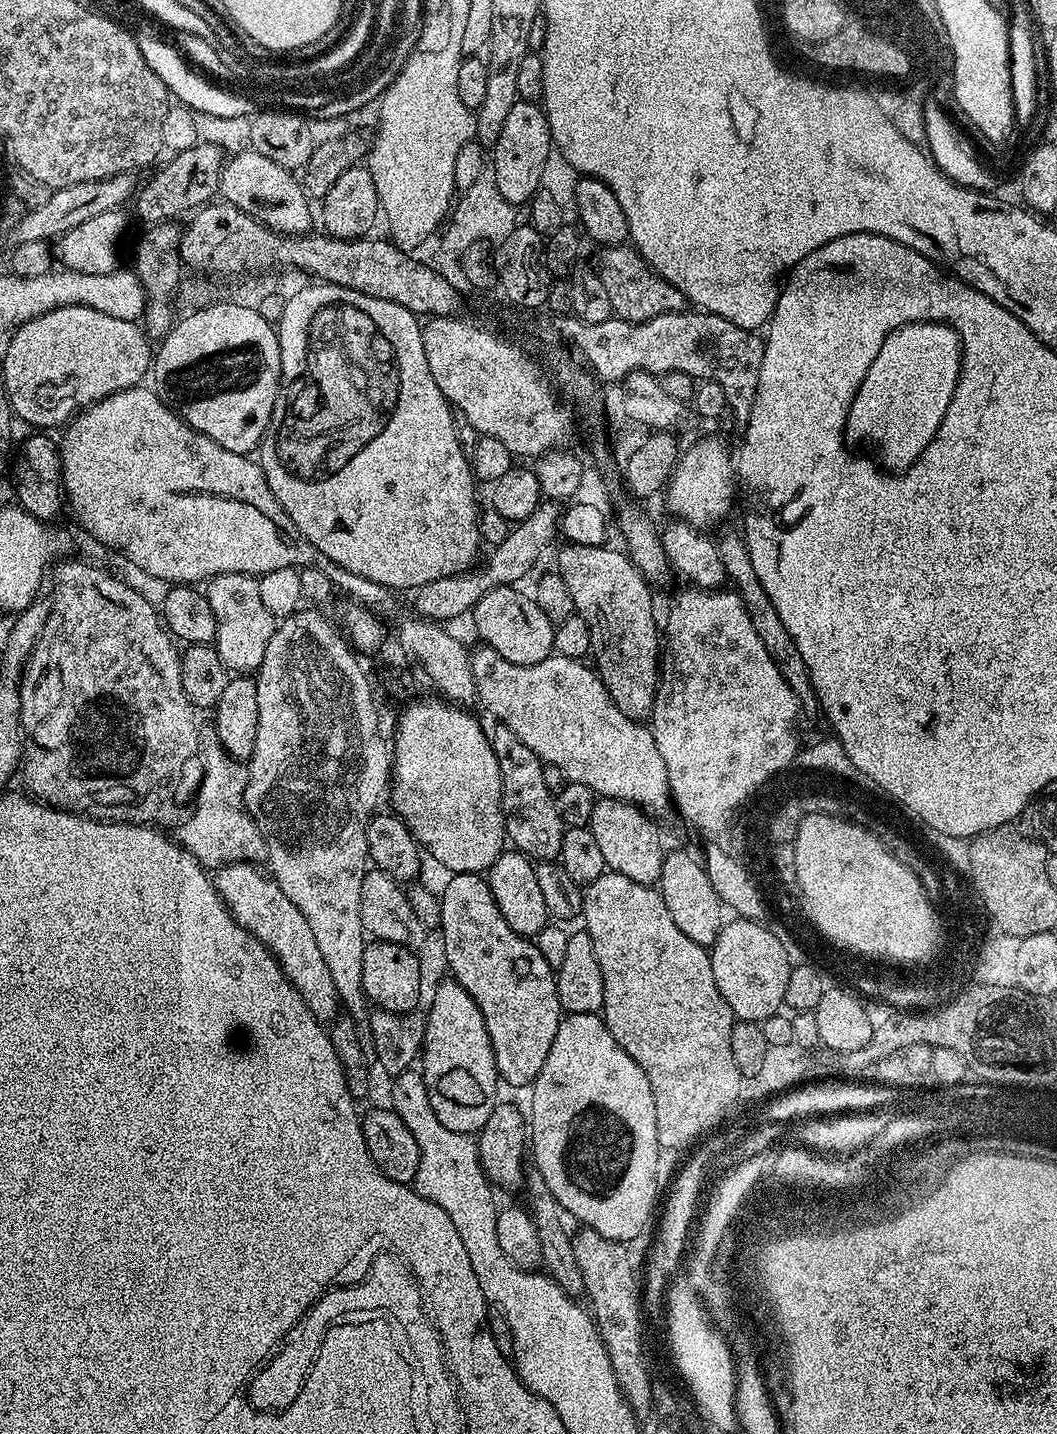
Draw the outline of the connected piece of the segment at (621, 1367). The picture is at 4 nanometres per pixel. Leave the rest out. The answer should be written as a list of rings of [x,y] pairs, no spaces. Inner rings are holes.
[[[581,1227],[575,1233],[572,1245],[574,1258],[578,1258],[578,1270],[582,1270],[584,1296],[592,1303],[590,1315],[600,1332],[600,1343],[606,1346],[606,1352],[610,1354],[610,1362],[616,1371],[620,1389],[628,1399],[628,1405],[631,1408],[640,1408],[640,1412],[644,1412],[644,1408],[648,1408],[648,1384],[644,1384],[644,1368],[640,1368],[640,1351],[646,1344],[644,1340],[646,1320],[642,1315],[642,1276],[638,1271],[638,1264],[632,1261],[632,1256],[628,1253],[629,1245],[625,1241],[602,1238],[602,1234],[598,1234],[593,1228]]]

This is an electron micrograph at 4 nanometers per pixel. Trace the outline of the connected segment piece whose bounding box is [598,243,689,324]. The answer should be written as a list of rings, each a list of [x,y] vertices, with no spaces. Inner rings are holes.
[[[627,243],[604,246],[599,249],[598,271],[606,294],[610,294],[610,306],[621,320],[637,324],[667,312],[682,312],[689,307],[687,298],[666,278],[662,278],[642,259],[635,247]]]

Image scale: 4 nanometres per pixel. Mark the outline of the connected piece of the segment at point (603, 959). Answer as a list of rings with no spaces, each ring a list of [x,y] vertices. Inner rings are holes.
[[[605,870],[593,884],[584,888],[583,920],[583,927],[590,934],[590,942],[594,942],[594,954],[598,954],[598,966],[602,966],[602,978],[604,979],[603,1022],[610,1030],[610,1034],[614,1034],[618,1046],[622,1046],[622,1050],[626,1050],[626,1054],[630,1054],[630,1058],[634,1058],[634,1062],[638,1062],[638,1066],[642,1066],[646,1078],[650,1078],[650,1090],[654,1090],[654,1110],[658,1113],[658,1142],[661,1149],[691,1149],[697,1141],[707,1137],[709,1133],[719,1129],[725,1123],[724,1115],[735,1106],[736,1099],[740,1096],[740,1083],[742,1083],[738,1066],[734,1066],[734,1053],[730,1051],[730,1034],[734,1017],[726,998],[722,998],[722,994],[714,982],[714,970],[709,949],[698,946],[698,942],[690,942],[690,938],[686,938],[686,934],[682,934],[682,930],[678,930],[674,918],[670,918],[670,910],[666,910],[666,902],[660,897],[660,893],[655,887],[630,882],[630,878],[622,878],[622,874],[617,872]]]

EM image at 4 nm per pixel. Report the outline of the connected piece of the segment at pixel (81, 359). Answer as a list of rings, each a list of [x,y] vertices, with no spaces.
[[[77,304],[50,310],[21,324],[11,336],[12,341],[4,352],[2,387],[8,392],[8,403],[12,405],[15,419],[33,424],[36,430],[59,429],[102,398],[143,385],[154,359],[154,348],[148,333],[137,321],[110,318],[110,314],[102,314],[102,310],[90,310]]]

